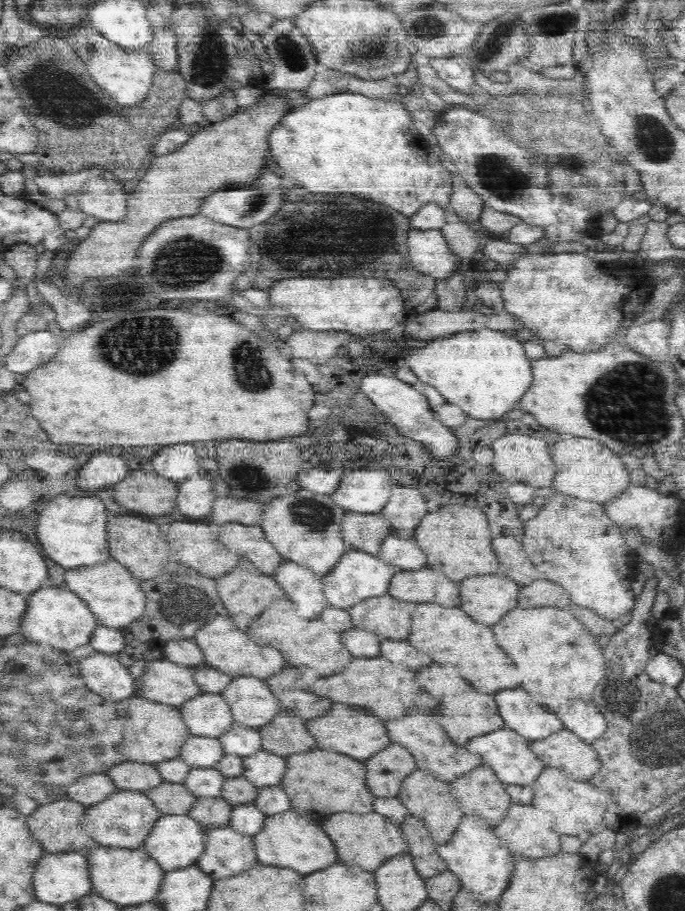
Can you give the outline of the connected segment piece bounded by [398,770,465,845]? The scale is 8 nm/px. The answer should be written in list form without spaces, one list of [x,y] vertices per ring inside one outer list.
[[[416,770],[416,772],[412,772],[402,782],[402,790],[398,792],[398,798],[409,809],[410,814],[425,818],[425,823],[431,832],[433,840],[439,845],[450,840],[461,818],[465,815],[461,807],[455,803],[454,799],[448,798],[448,790],[448,782],[440,782],[430,771],[422,772],[422,770]]]

